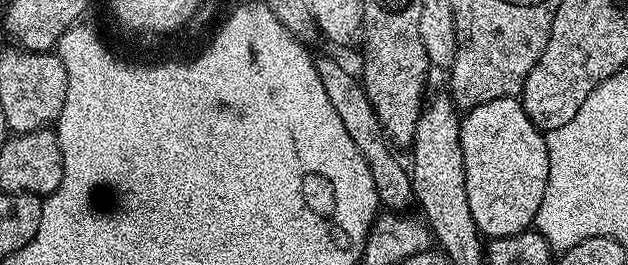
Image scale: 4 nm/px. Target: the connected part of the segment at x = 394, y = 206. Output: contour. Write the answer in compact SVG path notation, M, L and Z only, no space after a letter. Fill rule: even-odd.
M324 55L315 60L318 77L322 81L322 89L326 89L326 97L330 97L330 105L338 112L346 133L350 133L350 141L358 145L366 165L370 169L370 177L374 177L374 189L380 198L380 207L392 213L400 213L411 208L414 203L412 193L412 177L407 166L404 167L396 160L397 152L390 146L384 133L384 127L378 121L374 109L370 105L364 84L356 79L336 59ZM389 147L389 148L388 148ZM392 151L393 152L392 152ZM409 206L409 207L408 207Z

